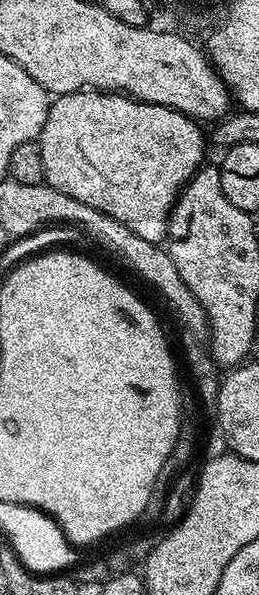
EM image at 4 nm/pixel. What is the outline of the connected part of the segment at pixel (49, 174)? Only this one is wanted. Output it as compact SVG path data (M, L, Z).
M84 88L72 94L60 94L48 105L45 128L37 139L41 148L41 160L45 160L46 185L65 192L65 196L73 196L73 200L81 200L81 204L89 204L89 208L97 208L97 212L105 212L109 216L113 216L113 220L125 224L125 228L129 228L129 232L137 232L137 236L141 236L141 240L162 243L167 237L167 222L171 218L171 210L175 206L175 201L179 198L179 191L186 186L189 179L205 162L205 158L203 158L205 134L202 134L199 129L201 126L196 119L185 116L168 106L138 102L136 98L129 98L126 94L90 88Z

